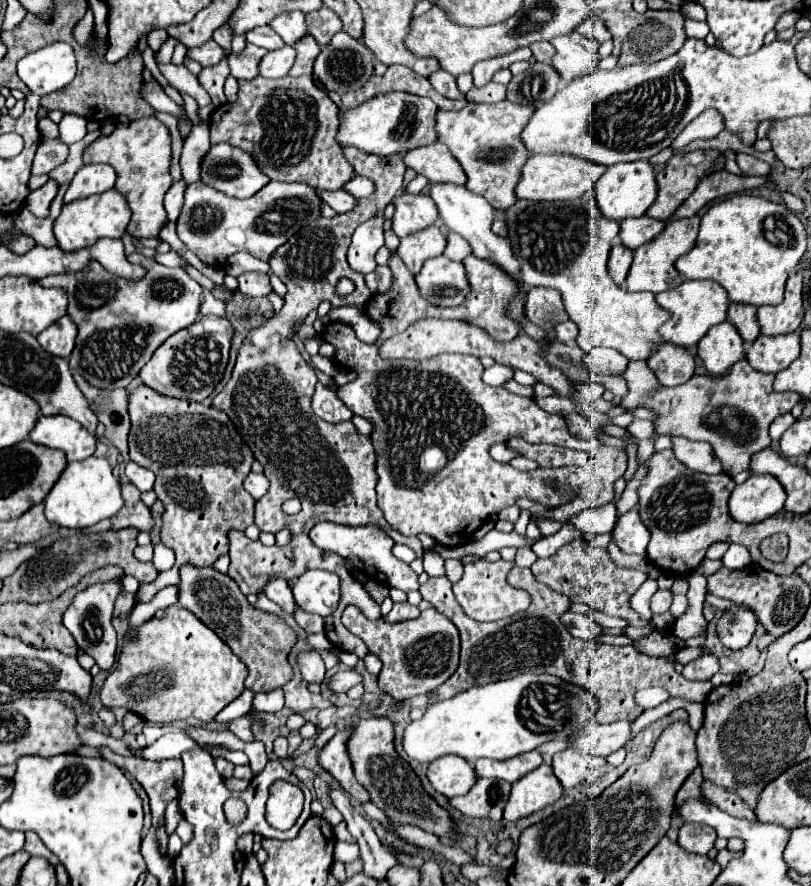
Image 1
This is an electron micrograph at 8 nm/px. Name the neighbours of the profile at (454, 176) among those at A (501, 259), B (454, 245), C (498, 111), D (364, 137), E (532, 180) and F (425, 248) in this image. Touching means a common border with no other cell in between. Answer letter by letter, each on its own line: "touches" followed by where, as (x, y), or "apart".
A: touches (448, 182)
B: apart
C: touches (454, 158)
D: touches (419, 146)
E: apart
F: apart

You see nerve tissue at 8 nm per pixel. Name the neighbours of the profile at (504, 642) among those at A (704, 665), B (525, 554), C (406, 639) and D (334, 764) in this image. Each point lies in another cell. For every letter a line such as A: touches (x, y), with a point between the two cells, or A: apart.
A: touches (693, 679)
B: touches (522, 567)
C: touches (460, 644)
D: apart

